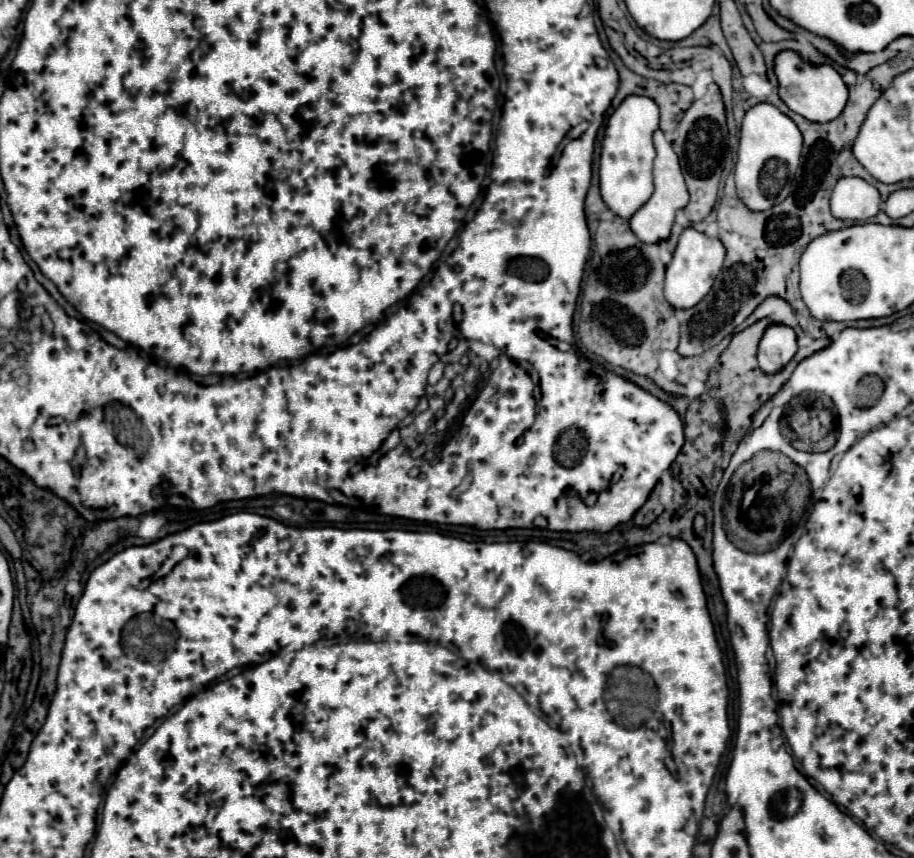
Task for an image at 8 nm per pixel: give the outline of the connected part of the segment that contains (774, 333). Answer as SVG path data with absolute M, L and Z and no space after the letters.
M771 324L759 342L759 368L767 374L781 370L797 352L797 336L791 326Z

